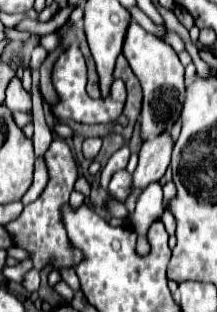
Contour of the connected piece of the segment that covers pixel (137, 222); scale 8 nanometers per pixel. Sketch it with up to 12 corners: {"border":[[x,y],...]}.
{"border":[[159,182],[149,184],[131,216],[139,232],[137,252],[145,256],[147,228],[163,214],[163,192]]}

